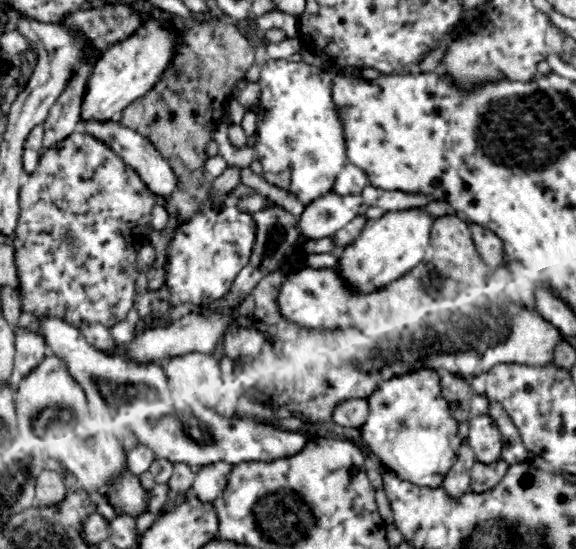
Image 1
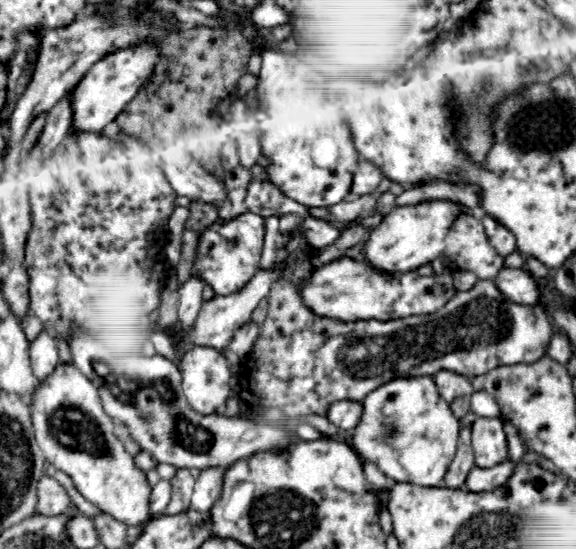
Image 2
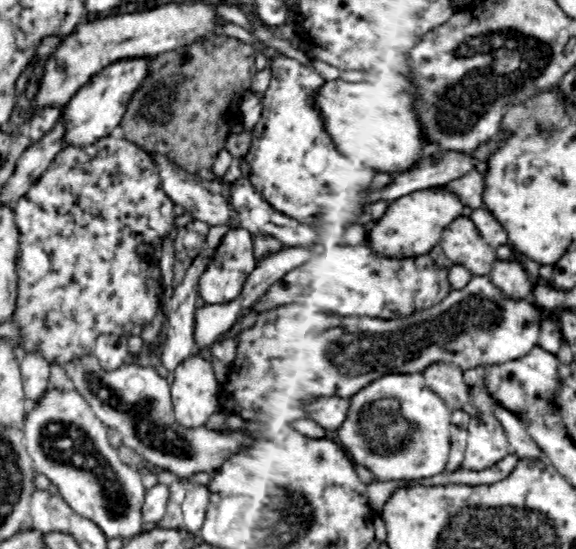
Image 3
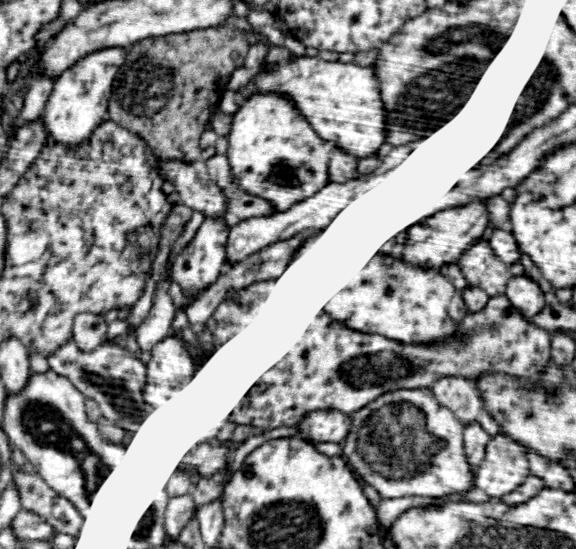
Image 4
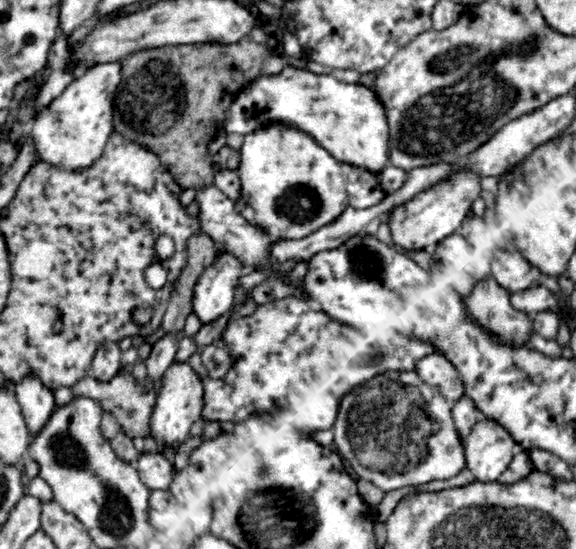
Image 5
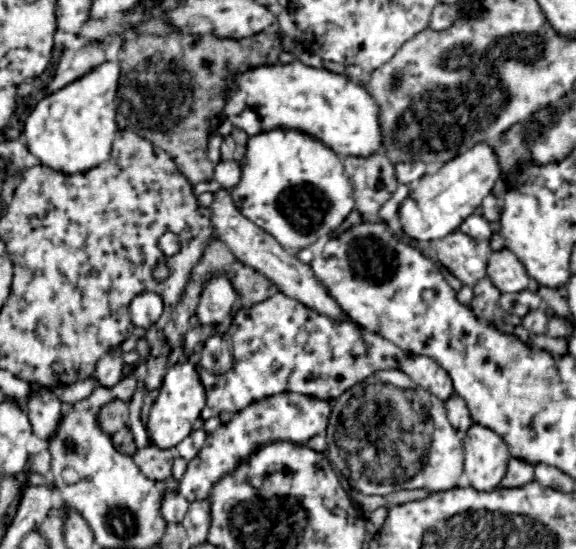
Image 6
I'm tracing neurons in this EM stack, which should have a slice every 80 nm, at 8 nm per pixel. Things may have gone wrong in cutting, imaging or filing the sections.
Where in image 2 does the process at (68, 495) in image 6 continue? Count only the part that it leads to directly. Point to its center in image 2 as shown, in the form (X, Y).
(75, 434)

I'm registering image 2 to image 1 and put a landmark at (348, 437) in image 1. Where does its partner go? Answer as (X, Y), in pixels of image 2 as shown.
(348, 438)

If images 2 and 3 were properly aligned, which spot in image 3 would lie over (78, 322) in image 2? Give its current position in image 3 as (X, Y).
(68, 330)

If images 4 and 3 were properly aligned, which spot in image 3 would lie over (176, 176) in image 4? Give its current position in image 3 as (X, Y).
(192, 196)

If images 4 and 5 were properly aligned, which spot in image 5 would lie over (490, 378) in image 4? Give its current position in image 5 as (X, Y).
(478, 361)

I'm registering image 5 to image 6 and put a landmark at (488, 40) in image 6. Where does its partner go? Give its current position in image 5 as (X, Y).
(483, 44)

